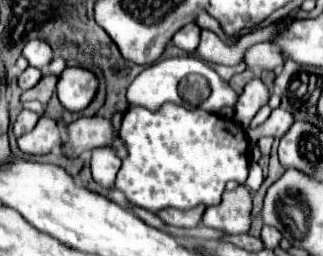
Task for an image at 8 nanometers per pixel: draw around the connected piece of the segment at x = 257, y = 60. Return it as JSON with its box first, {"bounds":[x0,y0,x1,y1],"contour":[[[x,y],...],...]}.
{"bounds":[244,42,284,70],"contour":[[[260,42],[254,44],[246,54],[244,54],[244,64],[246,68],[264,68],[264,70],[274,70],[276,66],[280,66],[284,62],[282,54],[278,48],[274,48],[268,42]]]}

